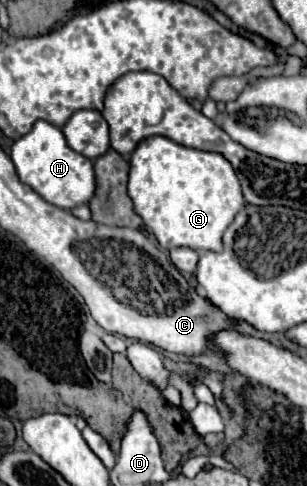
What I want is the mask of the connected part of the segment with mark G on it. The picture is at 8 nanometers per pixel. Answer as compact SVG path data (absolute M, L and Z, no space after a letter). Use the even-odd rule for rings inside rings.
M150 136L138 144L138 148L130 156L130 180L128 194L134 202L136 214L144 220L144 224L154 232L160 246L164 250L172 250L178 246L192 248L196 252L202 250L222 250L222 234L232 224L234 216L244 208L244 196L238 182L238 176L232 164L218 152L204 152L196 148L188 148L176 144L164 136Z

